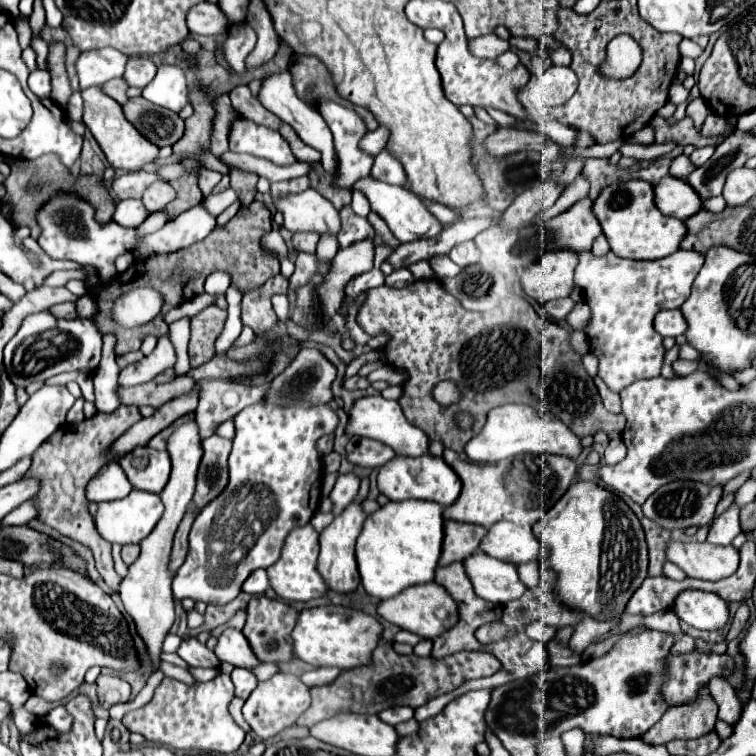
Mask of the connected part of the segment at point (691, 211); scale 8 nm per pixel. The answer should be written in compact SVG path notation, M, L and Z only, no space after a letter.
M666 175L654 185L656 207L670 217L686 221L702 209L702 197L684 179Z

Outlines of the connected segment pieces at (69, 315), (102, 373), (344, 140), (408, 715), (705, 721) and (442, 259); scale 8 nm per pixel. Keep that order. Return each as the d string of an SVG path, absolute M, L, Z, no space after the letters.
M60 303L60 305L52 307L50 313L52 313L56 319L74 319L74 317L76 317L74 303Z
M104 337L104 349L102 349L102 361L94 375L94 391L96 391L96 407L102 413L112 413L120 405L118 397L118 375L120 367L116 365L114 355L114 339Z
M320 99L316 109L328 123L334 135L336 153L340 155L340 175L336 175L334 181L348 189L348 183L354 183L360 175L368 175L374 163L374 157L360 149L360 141L368 131L366 123L354 109L330 99Z
M390 707L388 711L380 711L378 717L388 723L388 725L398 725L398 723L404 723L408 719L412 719L414 715L414 709L410 707Z
M702 689L694 703L684 703L666 711L642 739L650 745L664 745L672 739L696 739L714 729L718 705L710 695L710 689Z
M436 255L436 257L432 257L432 259L430 259L430 265L432 265L432 269L434 269L434 273L436 273L438 279L456 277L456 275L462 273L462 269L460 269L456 263L452 263L446 255Z

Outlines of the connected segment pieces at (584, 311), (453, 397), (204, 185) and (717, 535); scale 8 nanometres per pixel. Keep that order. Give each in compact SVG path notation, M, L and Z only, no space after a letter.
M578 301L574 305L574 309L566 315L566 323L570 325L570 329L576 329L576 331L584 329L588 319L590 319L590 309L588 309L588 305L584 301Z
M442 381L434 387L434 399L440 403L440 405L450 405L450 403L456 403L460 399L460 393L456 389L454 383L450 381Z
M204 169L200 171L200 190L204 197L208 197L212 193L212 189L218 185L222 175L218 171L210 171L210 169Z
M730 505L728 511L724 511L714 525L710 527L708 533L708 543L712 545L730 545L732 539L740 533L740 523L738 523L738 507Z

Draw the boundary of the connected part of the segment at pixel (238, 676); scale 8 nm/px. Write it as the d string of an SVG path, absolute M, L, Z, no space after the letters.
M234 667L232 681L234 681L234 687L236 687L236 697L242 697L242 699L248 699L250 693L258 685L256 675L250 669L242 669L242 667Z

